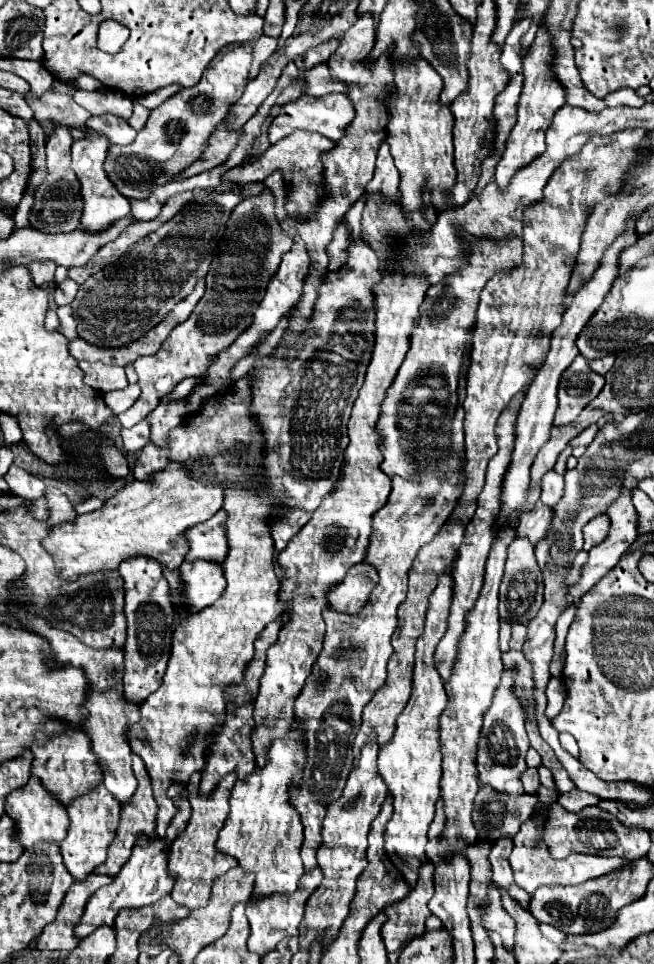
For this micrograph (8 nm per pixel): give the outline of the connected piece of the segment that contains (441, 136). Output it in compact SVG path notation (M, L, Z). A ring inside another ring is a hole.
M418 54L414 58L416 62L406 62L406 66L398 66L396 72L396 92L390 100L390 122L388 122L388 138L390 152L394 156L396 168L400 172L400 196L402 206L406 214L412 214L422 208L422 190L428 188L432 192L432 204L438 212L450 208L450 200L442 194L442 190L448 190L456 182L456 168L454 168L454 148L452 148L452 126L454 126L454 114L450 106L438 106L438 94L442 92L442 78L438 78L438 72L432 70L430 62Z

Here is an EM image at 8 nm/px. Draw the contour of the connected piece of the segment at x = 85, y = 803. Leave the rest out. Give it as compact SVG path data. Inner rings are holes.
M102 786L90 790L86 796L70 800L68 816L70 816L70 828L68 836L62 842L62 856L68 872L74 876L76 882L82 882L96 866L100 866L106 860L106 852L110 842L114 840L118 822L120 822L120 802Z

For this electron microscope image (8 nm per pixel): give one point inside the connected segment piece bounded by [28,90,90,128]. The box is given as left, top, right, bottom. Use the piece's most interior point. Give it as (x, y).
(62, 109)

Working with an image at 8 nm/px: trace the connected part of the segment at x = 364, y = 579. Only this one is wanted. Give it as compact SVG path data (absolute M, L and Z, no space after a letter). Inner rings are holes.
M366 562L356 564L354 568L348 570L344 582L330 592L328 596L330 606L338 612L358 614L358 610L366 606L366 598L370 598L370 590L374 590L374 582L378 582L376 570Z

